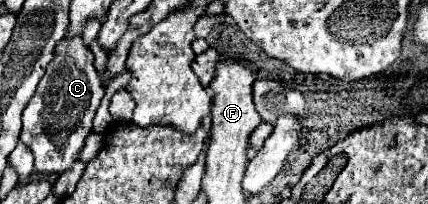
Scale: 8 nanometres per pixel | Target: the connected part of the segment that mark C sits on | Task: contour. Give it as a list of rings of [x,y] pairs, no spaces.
[[[80,36],[72,38],[72,42],[60,42],[34,98],[22,112],[20,140],[34,152],[34,166],[40,174],[62,176],[78,162],[84,140],[92,132],[92,120],[102,96],[104,86],[94,70],[94,54],[90,48]]]

